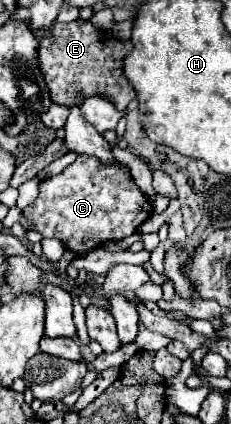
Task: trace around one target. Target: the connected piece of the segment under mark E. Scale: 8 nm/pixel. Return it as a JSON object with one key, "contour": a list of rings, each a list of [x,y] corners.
{"contour":[[[75,19],[71,23],[53,23],[51,35],[35,31],[39,39],[39,63],[43,79],[51,91],[51,99],[59,105],[77,105],[91,95],[109,99],[119,111],[125,111],[135,97],[133,85],[123,75],[123,57],[131,53],[131,41],[117,39],[113,33],[95,29],[89,21]]]}

